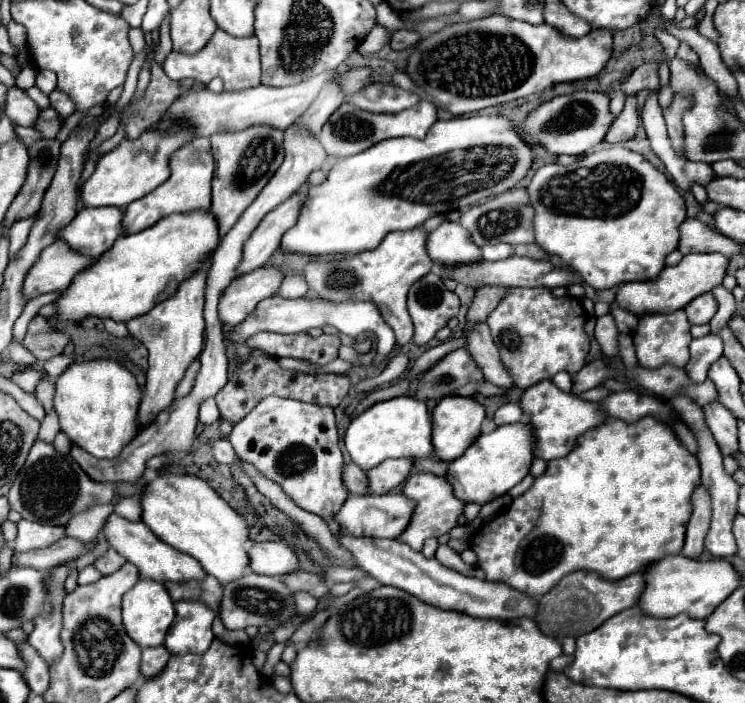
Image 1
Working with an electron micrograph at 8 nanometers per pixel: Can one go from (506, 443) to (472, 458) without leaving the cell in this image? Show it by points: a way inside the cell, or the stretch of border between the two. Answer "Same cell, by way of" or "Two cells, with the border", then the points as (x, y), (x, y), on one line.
Same cell, by way of (489, 451)

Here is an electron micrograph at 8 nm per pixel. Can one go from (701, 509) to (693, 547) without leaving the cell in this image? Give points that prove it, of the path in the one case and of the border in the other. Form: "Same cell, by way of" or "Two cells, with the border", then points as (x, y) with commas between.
Same cell, by way of (697, 529)

